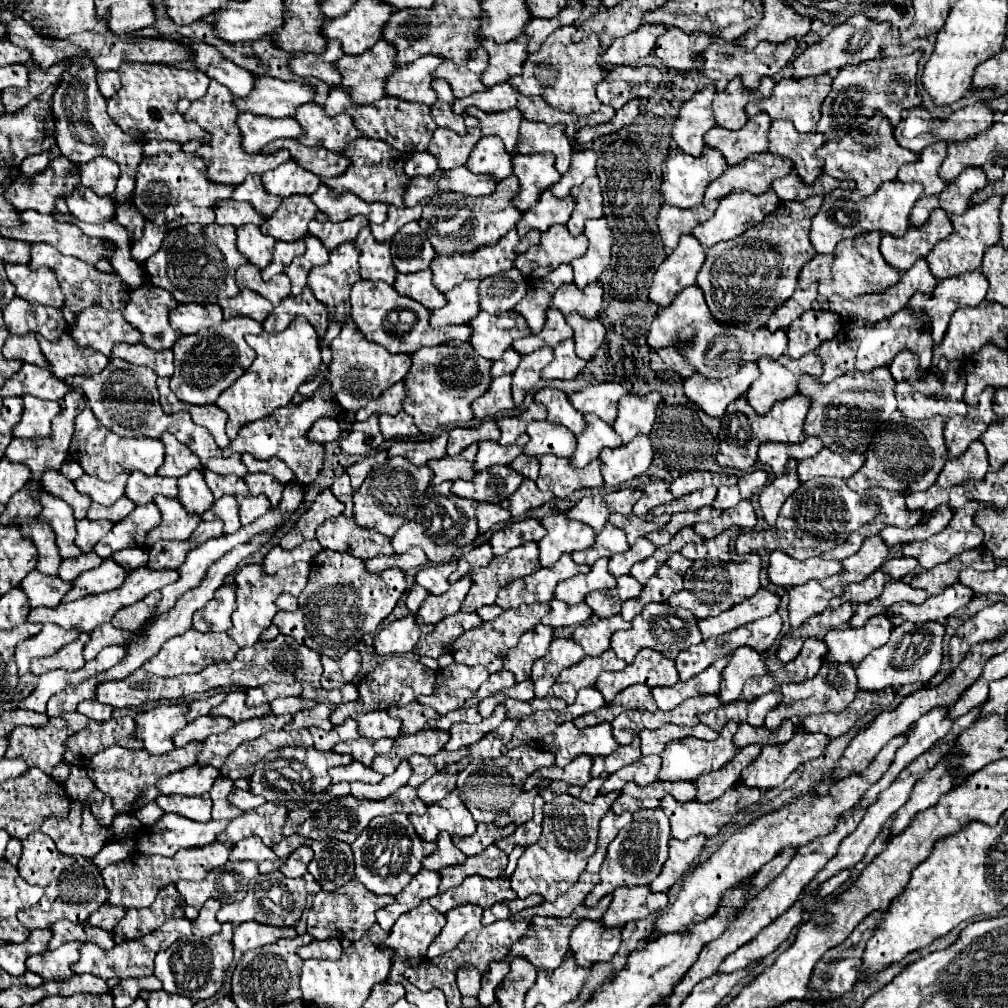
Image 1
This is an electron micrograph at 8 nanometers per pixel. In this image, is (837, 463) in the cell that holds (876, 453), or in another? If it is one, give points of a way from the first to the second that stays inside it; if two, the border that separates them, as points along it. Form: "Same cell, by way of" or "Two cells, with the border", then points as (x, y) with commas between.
Two cells, with the border (846, 481), (849, 478), (851, 478), (851, 476), (853, 476), (855, 472), (858, 472), (861, 469), (861, 466), (863, 466), (865, 461), (864, 453)

